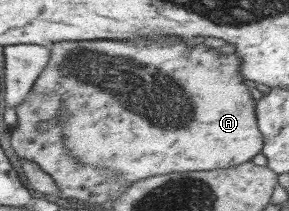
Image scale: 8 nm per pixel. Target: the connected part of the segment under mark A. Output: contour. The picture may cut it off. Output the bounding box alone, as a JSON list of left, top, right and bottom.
[34,37,265,181]

